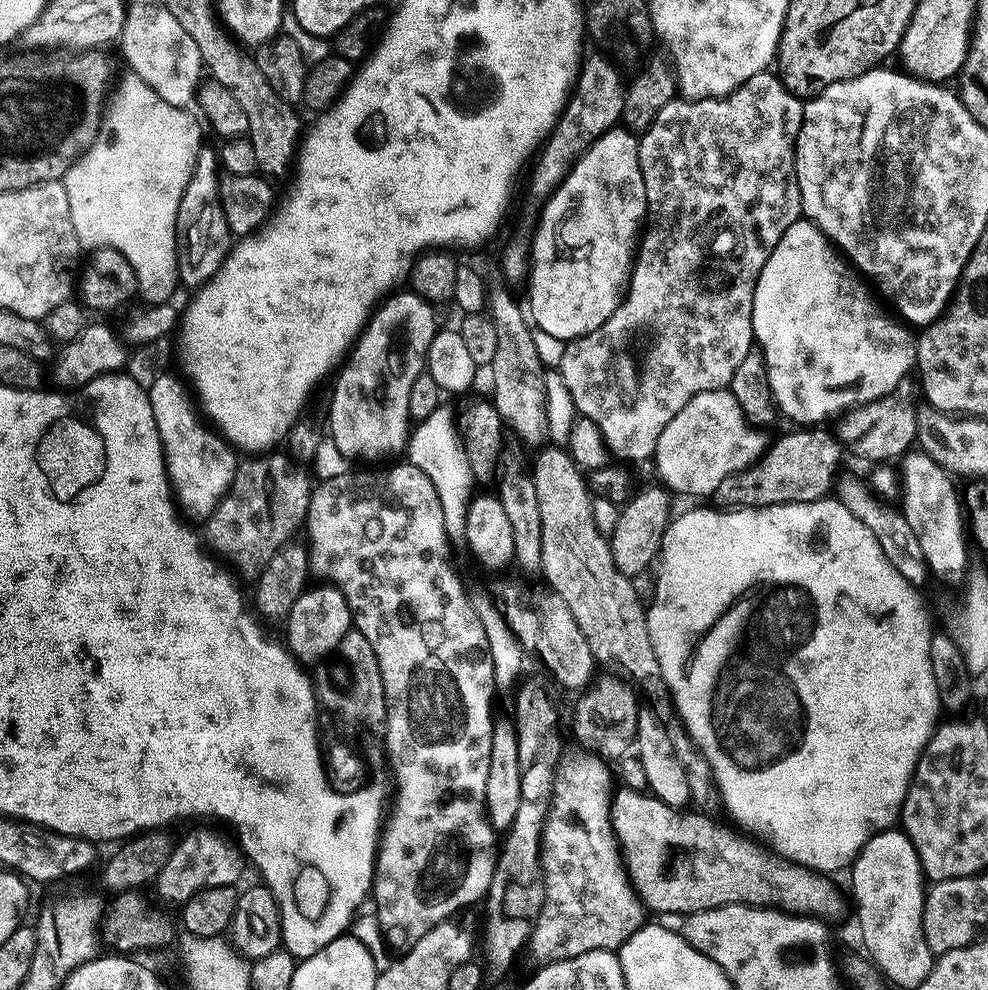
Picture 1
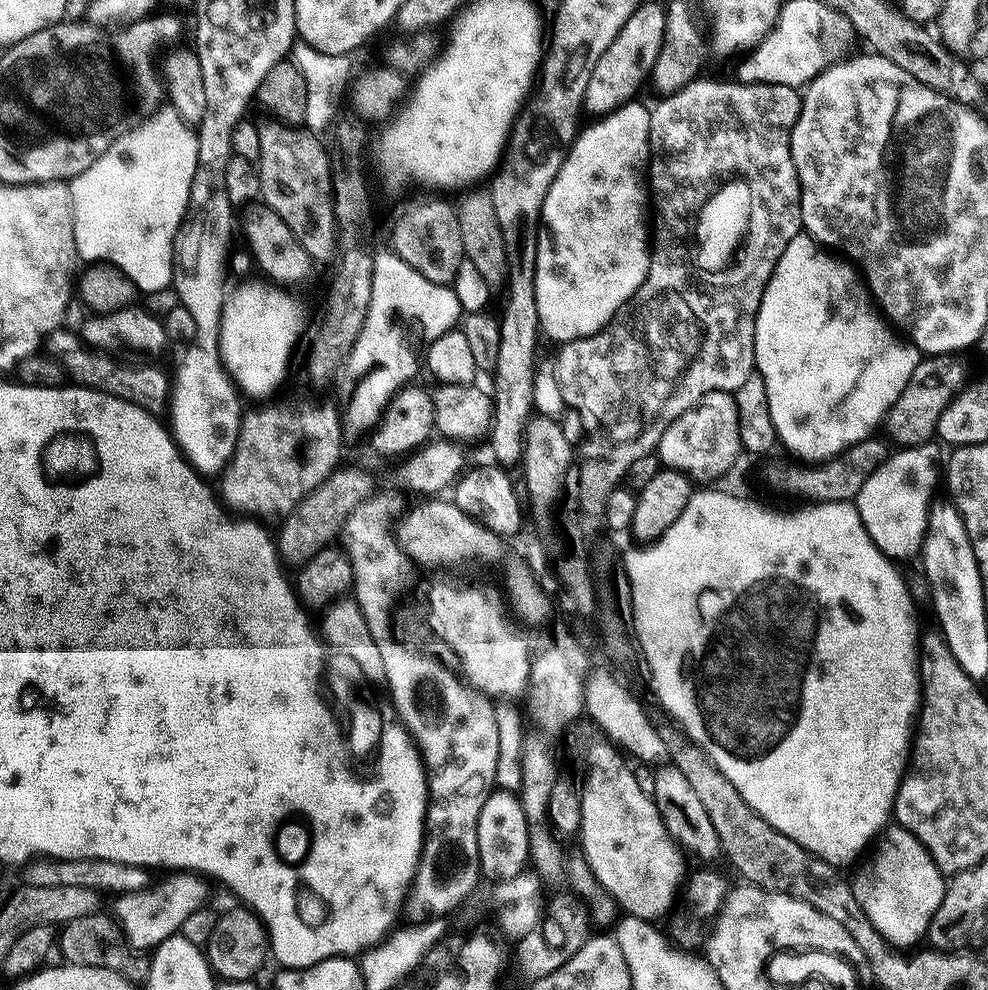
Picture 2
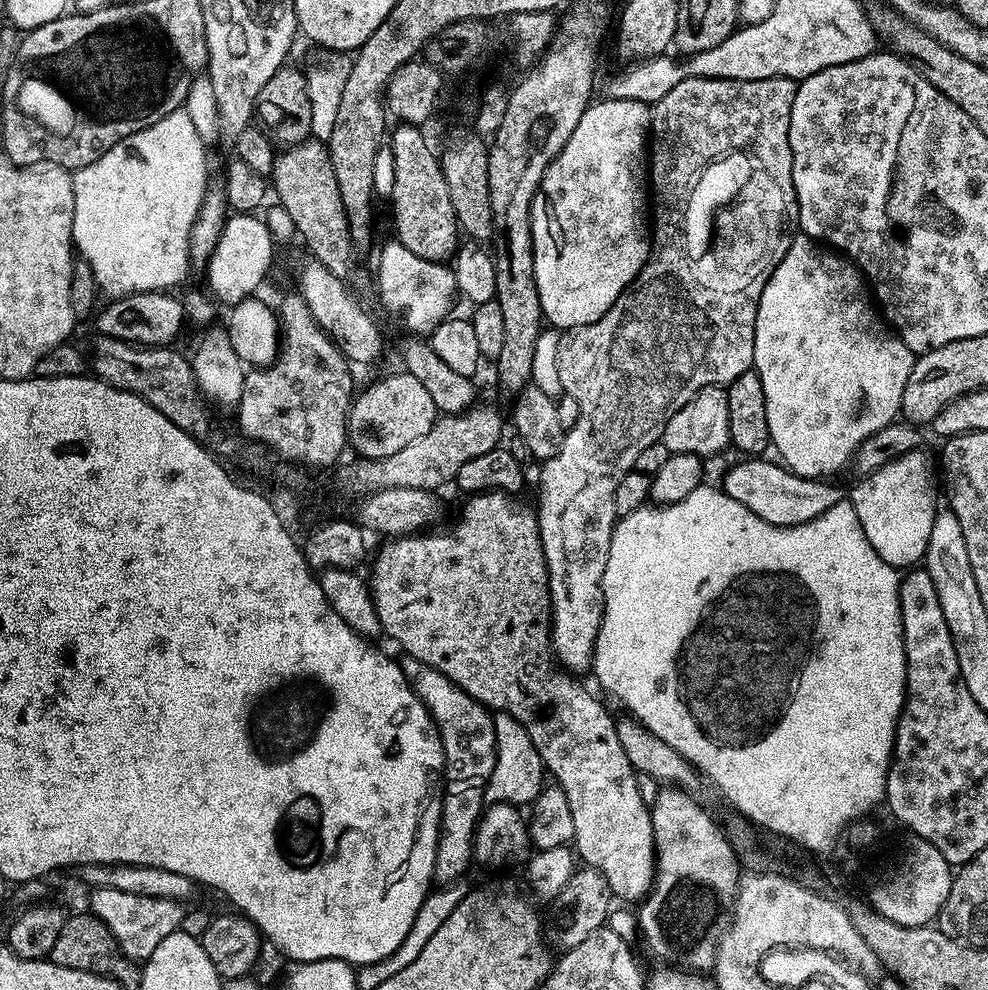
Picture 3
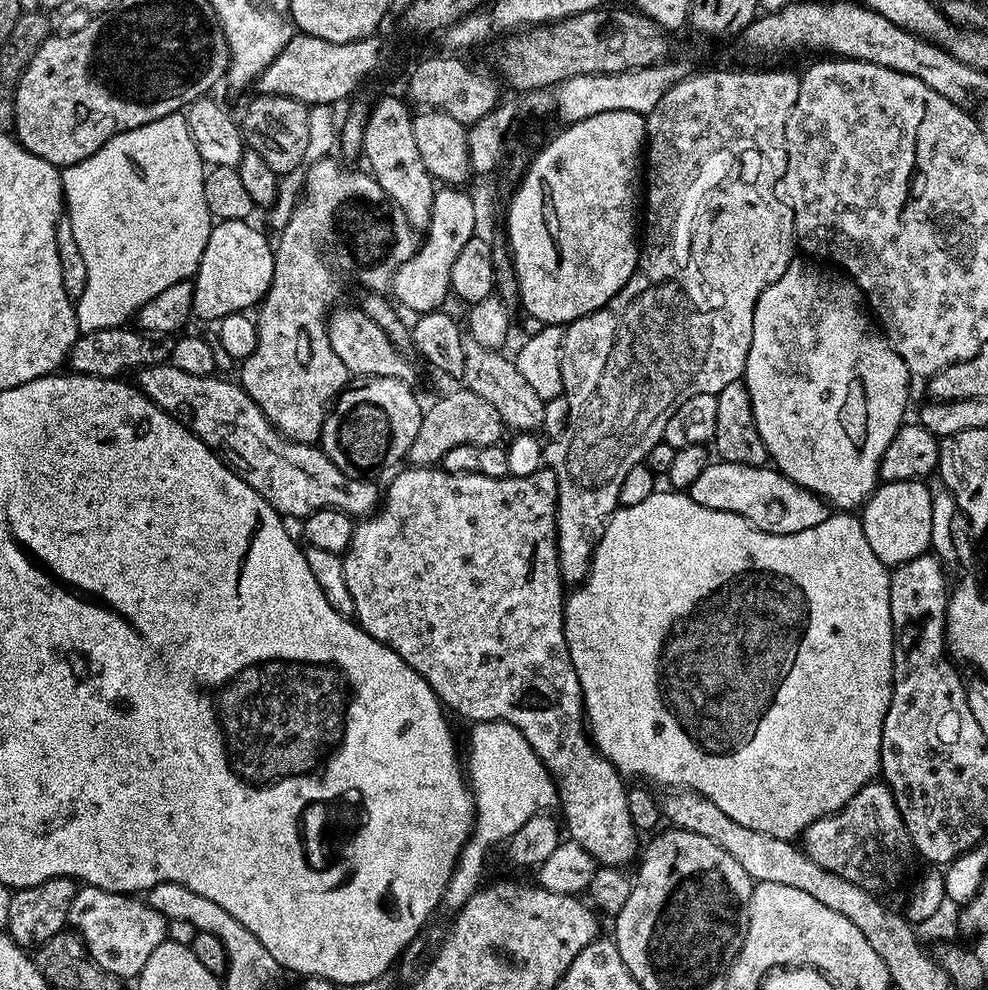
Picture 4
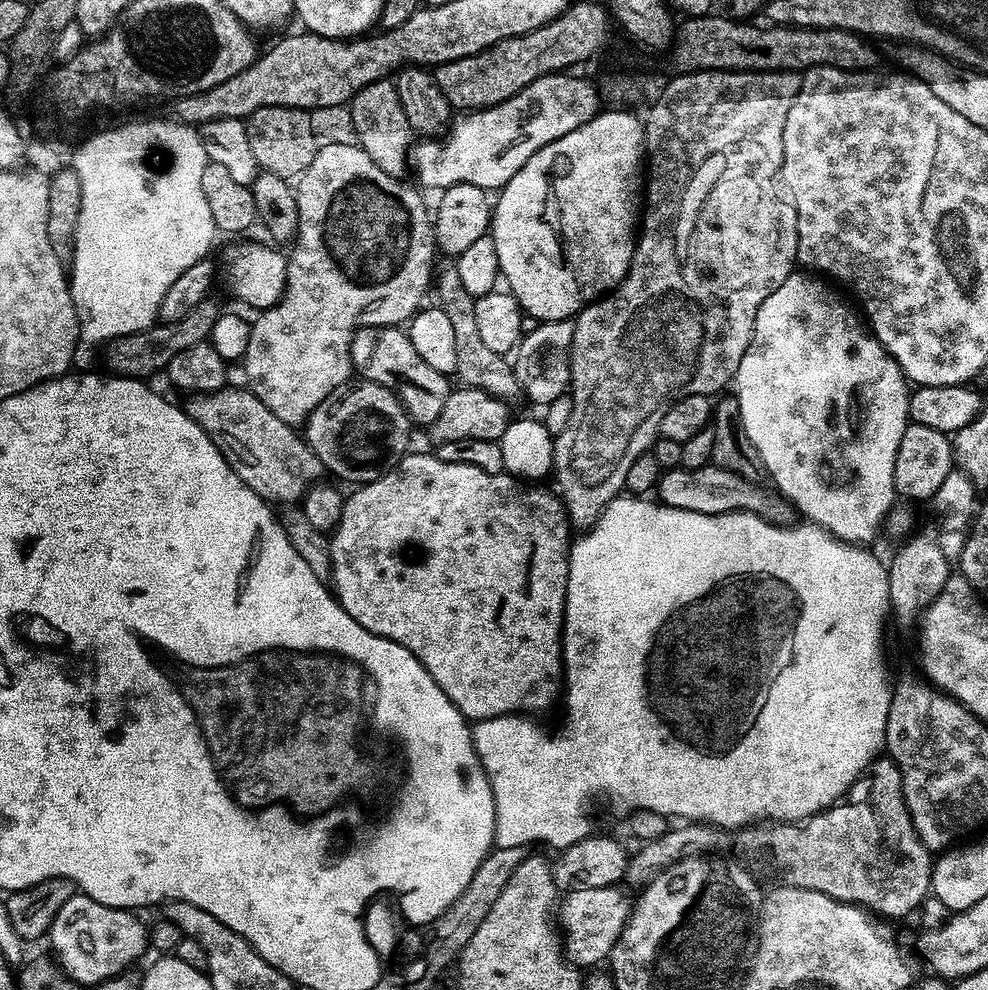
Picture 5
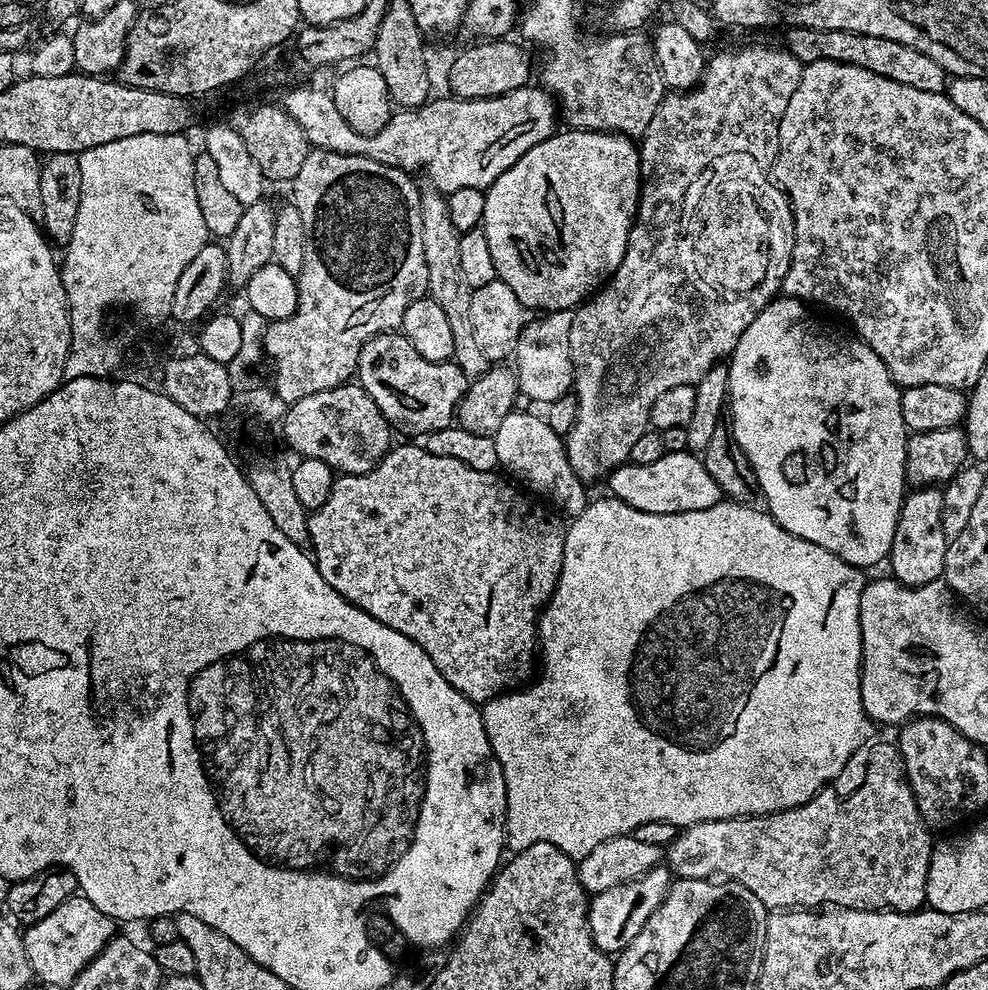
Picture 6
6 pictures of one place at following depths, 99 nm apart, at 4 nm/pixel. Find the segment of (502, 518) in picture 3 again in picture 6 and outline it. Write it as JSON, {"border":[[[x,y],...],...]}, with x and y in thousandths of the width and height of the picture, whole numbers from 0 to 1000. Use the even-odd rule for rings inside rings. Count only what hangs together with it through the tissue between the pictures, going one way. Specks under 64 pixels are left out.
{"border":[[[402,447],[387,463],[385,470],[370,479],[344,479],[337,484],[334,503],[312,522],[314,561],[319,566],[320,575],[326,580],[326,584],[330,584],[330,588],[338,592],[338,596],[342,596],[346,604],[427,653],[435,669],[443,673],[447,685],[451,685],[451,689],[455,689],[455,693],[460,693],[460,697],[467,699],[473,707],[486,713],[515,698],[519,693],[533,688],[537,679],[539,682],[540,672],[545,667],[545,620],[550,618],[551,611],[559,605],[567,583],[573,533],[558,521],[560,518],[550,508],[531,499],[509,480],[480,475],[472,471],[472,467],[464,467],[464,463],[443,463],[443,459],[435,459],[424,447],[411,447],[415,448]]]}

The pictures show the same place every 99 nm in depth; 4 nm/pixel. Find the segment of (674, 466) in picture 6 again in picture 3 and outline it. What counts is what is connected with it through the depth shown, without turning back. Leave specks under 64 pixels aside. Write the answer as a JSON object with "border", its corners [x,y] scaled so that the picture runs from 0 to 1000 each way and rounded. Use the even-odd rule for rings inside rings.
{"border":[[[775,463],[752,464],[751,468],[741,472],[736,477],[733,489],[731,488],[731,495],[737,501],[743,503],[745,507],[751,508],[765,522],[771,523],[772,526],[779,527],[780,530],[786,533],[801,533],[804,530],[812,530],[826,522],[830,522],[836,515],[840,515],[841,511],[847,510],[848,507],[855,504],[855,497],[842,490],[841,486],[810,481],[788,468],[785,468],[785,470],[776,465]]]}

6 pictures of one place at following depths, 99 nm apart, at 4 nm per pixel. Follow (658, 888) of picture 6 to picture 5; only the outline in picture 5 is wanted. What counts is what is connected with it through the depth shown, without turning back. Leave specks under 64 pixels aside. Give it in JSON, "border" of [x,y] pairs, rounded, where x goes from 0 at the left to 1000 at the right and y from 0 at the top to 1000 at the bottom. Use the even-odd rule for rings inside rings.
{"border":[[[628,893],[605,895],[601,899],[574,902],[566,910],[565,933],[573,942],[573,965],[580,974],[607,974],[618,967],[619,957],[626,952],[640,922],[642,909],[639,904],[636,906],[635,899]]]}

